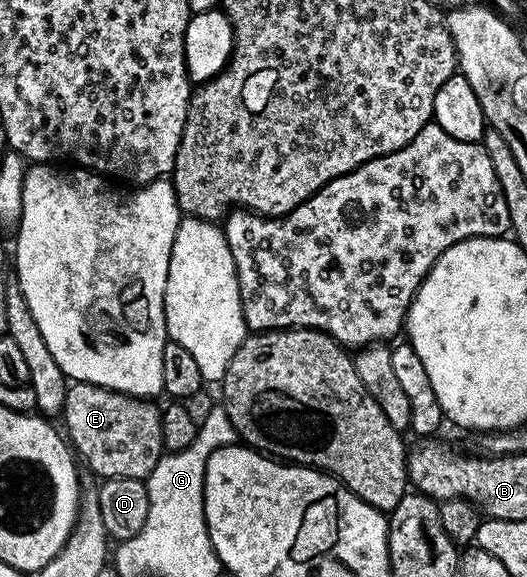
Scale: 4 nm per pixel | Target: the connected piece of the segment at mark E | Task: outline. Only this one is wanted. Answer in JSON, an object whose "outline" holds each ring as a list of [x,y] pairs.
{"outline":[[[73,382],[66,390],[64,407],[60,414],[66,420],[65,436],[72,446],[73,452],[86,463],[89,472],[98,479],[112,477],[147,478],[156,467],[156,463],[164,456],[162,448],[162,414],[155,402],[140,397],[130,397],[127,393],[117,393],[92,383]]]}

